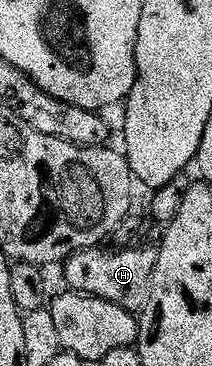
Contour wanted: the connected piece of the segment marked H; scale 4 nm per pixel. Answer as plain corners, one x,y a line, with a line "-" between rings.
144,245
125,250
105,250
104,246
89,247
85,251
76,251
65,260
68,290
79,295
90,295
96,299
111,301
134,313
144,311
149,300
149,290
155,273
158,248

